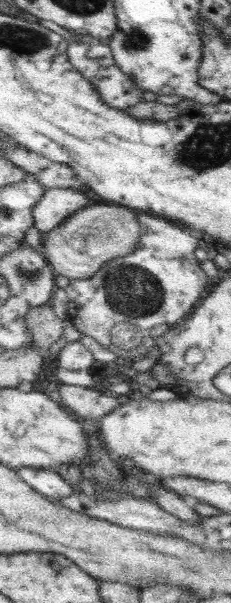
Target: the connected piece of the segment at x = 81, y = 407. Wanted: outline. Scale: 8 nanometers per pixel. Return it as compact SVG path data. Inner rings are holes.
M58 383L60 403L68 406L78 416L86 419L101 419L120 407L116 395L105 395L99 390L78 385Z

